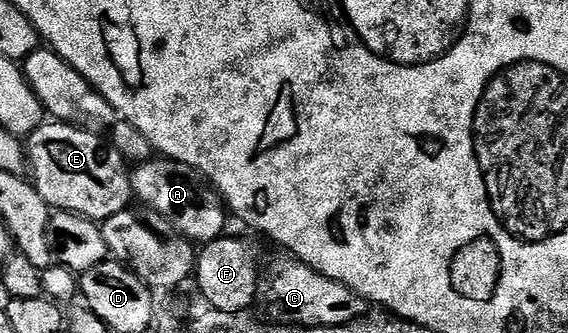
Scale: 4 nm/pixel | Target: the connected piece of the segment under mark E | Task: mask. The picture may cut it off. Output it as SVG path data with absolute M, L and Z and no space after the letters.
M45 122L38 130L28 135L26 147L30 179L49 208L58 212L73 212L88 220L103 222L114 214L125 211L131 205L128 203L133 203L130 165L103 135L76 128L73 124Z

